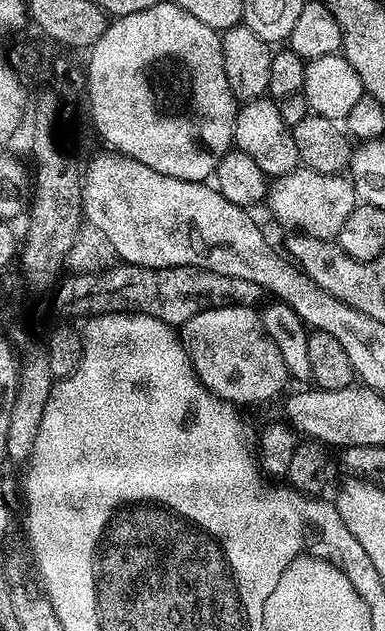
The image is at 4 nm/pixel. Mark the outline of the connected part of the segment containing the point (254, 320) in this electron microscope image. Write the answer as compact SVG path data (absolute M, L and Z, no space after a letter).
M224 306L216 310L204 310L184 325L184 343L190 353L194 372L201 378L202 385L235 406L262 404L265 400L272 399L288 381L284 358L280 358L276 342L272 342L266 327L262 325L261 315L254 308Z

